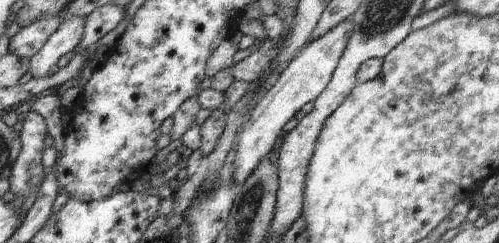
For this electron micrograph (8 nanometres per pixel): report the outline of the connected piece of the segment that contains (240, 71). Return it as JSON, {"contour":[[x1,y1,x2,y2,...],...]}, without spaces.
{"contour":[[266,39,257,52,250,52,249,57,233,63,234,80,253,83,265,70,276,54,276,42]]}

